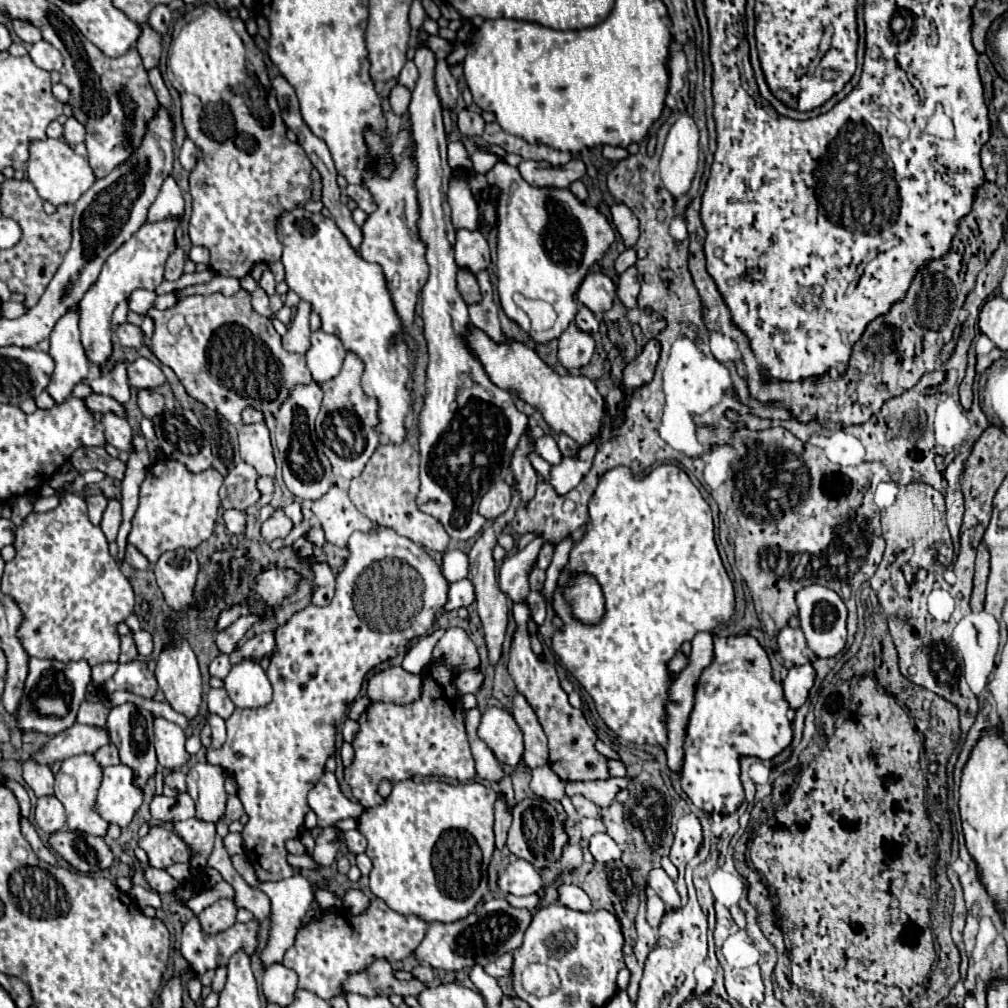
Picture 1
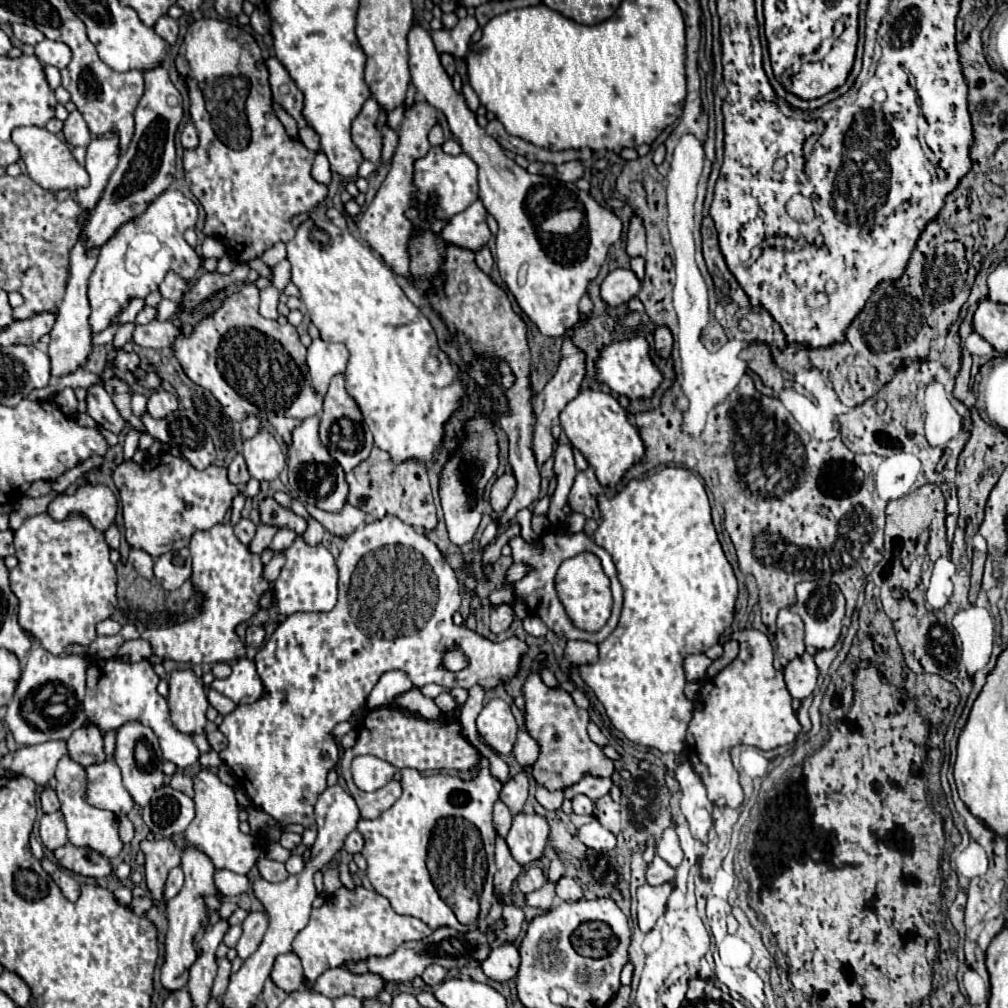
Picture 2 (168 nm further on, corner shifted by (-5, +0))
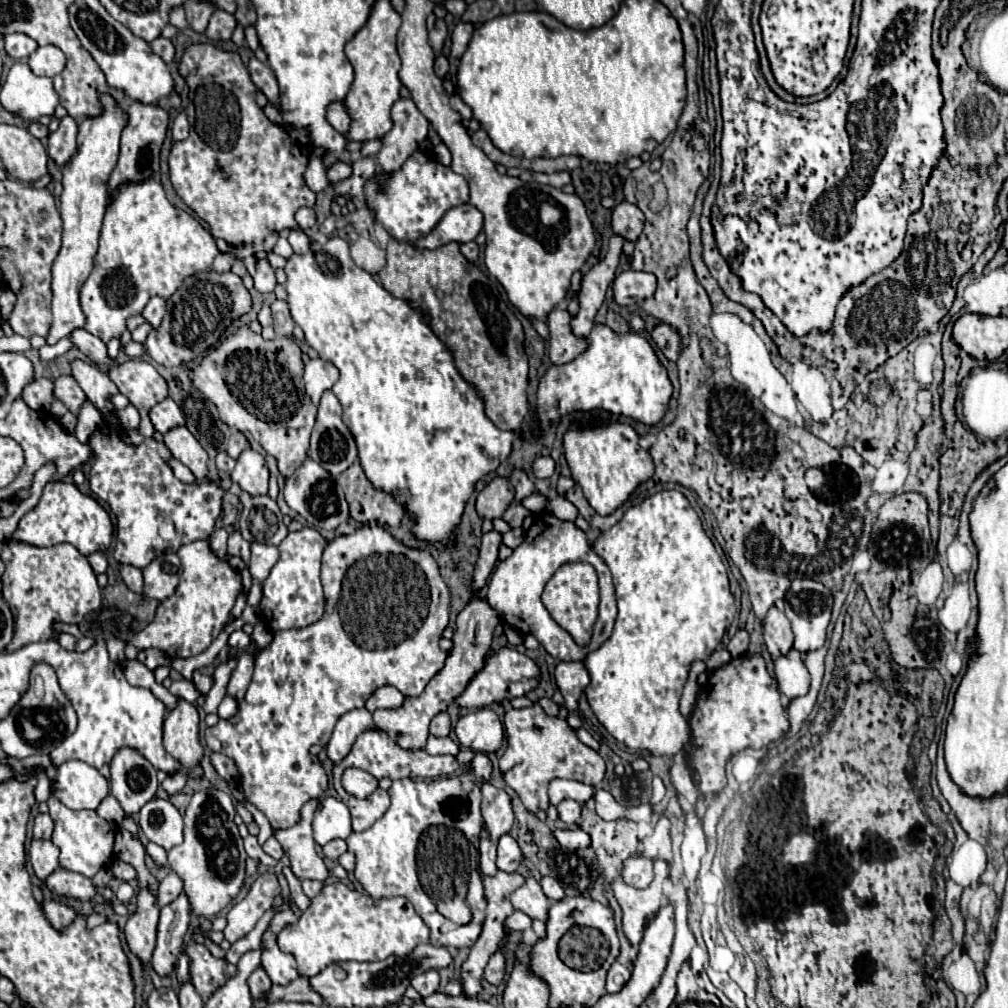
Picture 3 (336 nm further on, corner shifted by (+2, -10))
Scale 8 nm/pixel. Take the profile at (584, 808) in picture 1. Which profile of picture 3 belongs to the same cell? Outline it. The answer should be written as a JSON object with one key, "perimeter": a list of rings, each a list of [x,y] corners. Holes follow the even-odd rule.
{"perimeter":[[[562,801],[562,803],[558,805],[560,819],[566,821],[568,825],[578,825],[578,821],[580,821],[580,811],[582,811],[582,805],[576,803],[576,801]]]}

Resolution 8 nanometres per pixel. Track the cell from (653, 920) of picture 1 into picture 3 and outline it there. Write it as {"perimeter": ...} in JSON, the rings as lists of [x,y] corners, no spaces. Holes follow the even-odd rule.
{"perimeter":[[[654,861],[654,881],[648,889],[628,887],[624,881],[616,881],[612,885],[614,895],[622,907],[622,927],[632,945],[642,941],[642,929],[646,929],[646,921],[658,913],[662,907],[662,883],[668,879],[668,863]]]}

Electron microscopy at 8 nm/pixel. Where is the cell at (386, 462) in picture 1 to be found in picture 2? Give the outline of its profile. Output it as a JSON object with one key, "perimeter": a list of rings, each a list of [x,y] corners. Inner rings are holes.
{"perimeter":[[[373,447],[371,455],[365,461],[361,461],[353,471],[347,473],[347,483],[349,483],[349,503],[373,517],[381,519],[383,515],[395,515],[403,523],[409,523],[411,527],[417,527],[421,531],[435,529],[437,525],[435,513],[437,509],[433,505],[427,469],[415,459],[409,459],[409,463],[395,465],[389,459],[389,453]]]}

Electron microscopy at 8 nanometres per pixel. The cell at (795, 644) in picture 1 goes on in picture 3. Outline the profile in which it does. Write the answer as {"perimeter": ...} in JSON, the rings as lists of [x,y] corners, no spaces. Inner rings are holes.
{"perimeter":[[[772,607],[766,615],[764,641],[766,641],[768,653],[772,655],[772,659],[778,659],[778,657],[782,657],[782,653],[788,653],[792,649],[794,633],[792,633],[792,627],[790,627],[790,621],[776,607]]]}

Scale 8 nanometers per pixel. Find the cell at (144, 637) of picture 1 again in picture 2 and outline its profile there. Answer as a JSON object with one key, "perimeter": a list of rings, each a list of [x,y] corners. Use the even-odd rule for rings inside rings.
{"perimeter":[[[217,523],[207,531],[195,531],[189,551],[193,557],[193,573],[189,581],[193,583],[195,593],[201,595],[201,613],[185,623],[165,629],[147,629],[141,637],[151,643],[155,655],[193,665],[213,665],[245,657],[245,645],[237,637],[235,627],[257,613],[257,599],[269,589],[269,583],[263,579],[263,563],[259,555],[249,553],[249,549],[235,537],[233,527],[223,523]]]}

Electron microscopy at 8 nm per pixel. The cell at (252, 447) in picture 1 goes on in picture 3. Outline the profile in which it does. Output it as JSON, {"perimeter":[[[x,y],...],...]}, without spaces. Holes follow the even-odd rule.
{"perimeter":[[[246,447],[236,461],[236,467],[232,471],[232,481],[238,483],[242,491],[250,495],[266,495],[268,479],[270,479],[270,471],[266,459],[252,447]]]}

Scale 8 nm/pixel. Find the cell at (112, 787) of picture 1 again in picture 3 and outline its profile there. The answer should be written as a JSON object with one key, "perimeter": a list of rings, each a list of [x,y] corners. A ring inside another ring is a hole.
{"perimeter":[[[68,761],[58,767],[54,795],[70,809],[98,809],[108,791],[108,779],[84,761]]]}

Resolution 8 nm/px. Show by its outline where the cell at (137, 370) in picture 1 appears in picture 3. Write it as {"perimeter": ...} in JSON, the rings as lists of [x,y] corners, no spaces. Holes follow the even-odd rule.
{"perimeter":[[[76,329],[70,339],[74,341],[74,345],[94,363],[98,365],[100,369],[108,369],[116,363],[116,359],[108,357],[108,351],[106,351],[106,343],[100,341],[98,337],[90,335],[86,329]]]}

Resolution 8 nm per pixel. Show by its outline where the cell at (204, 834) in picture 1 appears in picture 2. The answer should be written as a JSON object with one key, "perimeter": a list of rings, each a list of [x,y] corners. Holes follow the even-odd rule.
{"perimeter":[[[187,847],[183,851],[181,867],[185,871],[185,885],[177,897],[167,901],[167,909],[165,909],[169,919],[169,929],[165,937],[165,963],[161,965],[161,983],[167,991],[173,991],[173,987],[185,987],[189,979],[189,967],[193,965],[193,959],[197,959],[193,937],[207,919],[205,895],[217,895],[217,887],[213,881],[215,867],[213,863],[209,863],[209,859],[205,859],[205,855],[197,855],[197,851],[189,851]]]}

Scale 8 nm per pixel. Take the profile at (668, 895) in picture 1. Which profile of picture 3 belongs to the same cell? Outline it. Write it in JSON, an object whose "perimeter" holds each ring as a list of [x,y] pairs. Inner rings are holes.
{"perimeter":[[[642,855],[630,857],[624,861],[624,871],[622,871],[624,883],[636,889],[646,889],[650,881],[654,879],[654,863]]]}

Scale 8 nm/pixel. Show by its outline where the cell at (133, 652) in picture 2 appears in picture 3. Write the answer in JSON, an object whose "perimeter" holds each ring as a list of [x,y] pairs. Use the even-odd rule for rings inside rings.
{"perimeter":[[[144,649],[144,651],[140,651],[138,653],[138,661],[142,663],[142,665],[146,665],[148,669],[156,669],[158,665],[166,665],[166,667],[170,667],[170,657],[166,657],[162,651],[158,651],[158,649]]]}

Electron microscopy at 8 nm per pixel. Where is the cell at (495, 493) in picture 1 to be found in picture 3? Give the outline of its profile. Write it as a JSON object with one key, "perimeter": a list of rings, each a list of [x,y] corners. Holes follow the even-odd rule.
{"perimeter":[[[494,477],[478,495],[476,511],[484,519],[498,519],[514,501],[514,487],[504,477]]]}

